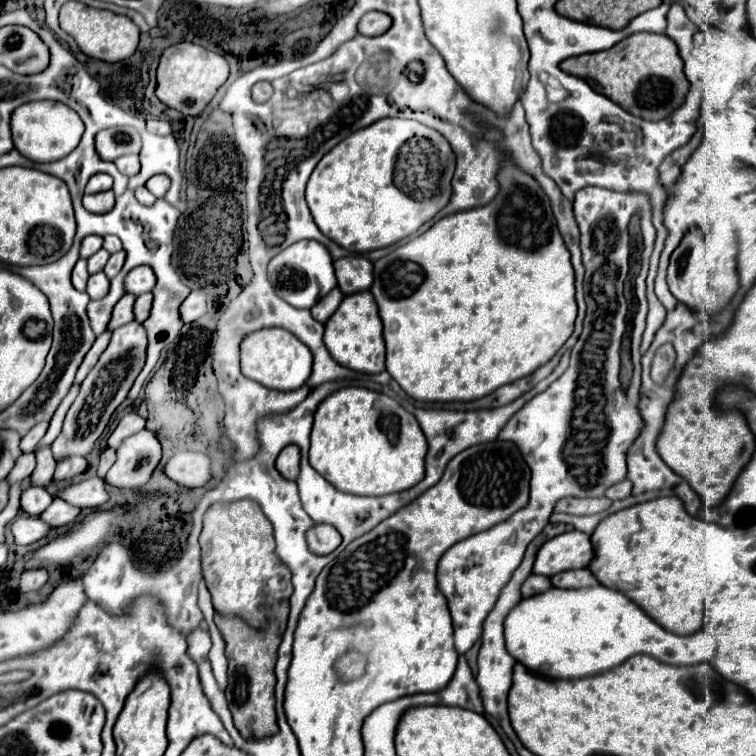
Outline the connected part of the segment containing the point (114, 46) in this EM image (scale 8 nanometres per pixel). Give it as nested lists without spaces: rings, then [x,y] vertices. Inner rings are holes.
[[[67,1],[61,7],[59,25],[63,31],[67,31],[79,43],[79,47],[85,55],[89,55],[93,59],[109,61],[109,63],[129,59],[135,53],[137,43],[139,43],[139,29],[129,17],[117,15],[111,11],[103,11],[103,9],[93,9],[79,1]]]

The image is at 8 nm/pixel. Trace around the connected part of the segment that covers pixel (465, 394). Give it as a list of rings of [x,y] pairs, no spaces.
[[[503,151],[503,161],[497,171],[499,181],[499,193],[495,199],[483,207],[475,207],[469,211],[461,211],[455,215],[447,215],[439,219],[431,229],[417,235],[415,239],[407,241],[405,245],[397,247],[389,255],[375,261],[375,281],[371,287],[371,293],[379,305],[379,317],[383,321],[383,337],[387,345],[387,373],[401,385],[401,389],[419,401],[471,401],[489,395],[501,385],[513,383],[529,373],[533,373],[537,367],[547,363],[557,349],[569,339],[573,333],[573,323],[577,317],[577,303],[575,303],[575,277],[573,267],[569,259],[569,251],[557,231],[555,217],[549,205],[549,197],[543,193],[539,183],[525,173],[521,167],[517,167],[507,151]]]

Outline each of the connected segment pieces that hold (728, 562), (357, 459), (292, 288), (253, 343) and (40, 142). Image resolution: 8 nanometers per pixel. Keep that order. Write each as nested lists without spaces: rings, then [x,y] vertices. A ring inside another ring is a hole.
[[[675,495],[637,503],[633,507],[607,515],[593,531],[591,541],[595,555],[593,563],[589,563],[589,571],[597,577],[597,581],[605,587],[617,589],[623,595],[627,595],[653,621],[677,635],[691,635],[693,631],[701,629],[705,597],[715,595],[721,589],[721,585],[725,585],[737,575],[739,569],[735,551],[739,539],[733,535],[733,531],[699,517],[691,517],[683,509],[681,499]]]
[[[341,387],[339,391],[327,395],[315,411],[309,463],[339,491],[353,495],[389,495],[415,487],[425,477],[425,451],[427,443],[417,419],[409,411],[405,411],[395,399],[383,393],[365,387]],[[387,429],[393,429],[395,441],[389,439]]]
[[[297,241],[283,249],[269,263],[269,281],[281,299],[299,309],[311,309],[317,299],[325,297],[333,287],[337,287],[333,259],[319,241]]]
[[[267,327],[243,337],[241,345],[241,373],[269,389],[293,391],[299,389],[311,375],[311,351],[293,333],[281,327]]]
[[[31,101],[19,105],[11,113],[11,135],[15,149],[37,163],[49,163],[63,159],[69,155],[81,141],[83,135],[83,121],[81,117],[59,101]]]

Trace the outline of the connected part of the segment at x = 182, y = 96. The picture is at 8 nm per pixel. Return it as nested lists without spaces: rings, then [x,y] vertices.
[[[177,43],[163,51],[157,67],[157,97],[171,109],[177,109],[185,115],[197,117],[205,105],[213,99],[217,89],[227,81],[229,65],[219,55],[195,43]]]

